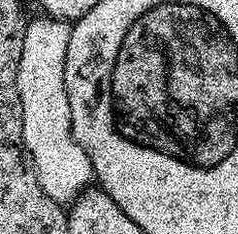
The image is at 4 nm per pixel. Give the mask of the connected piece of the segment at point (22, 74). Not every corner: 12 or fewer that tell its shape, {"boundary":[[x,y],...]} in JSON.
{"boundary":[[66,20],[27,25],[17,90],[41,190],[67,206],[93,180],[71,133]]}

